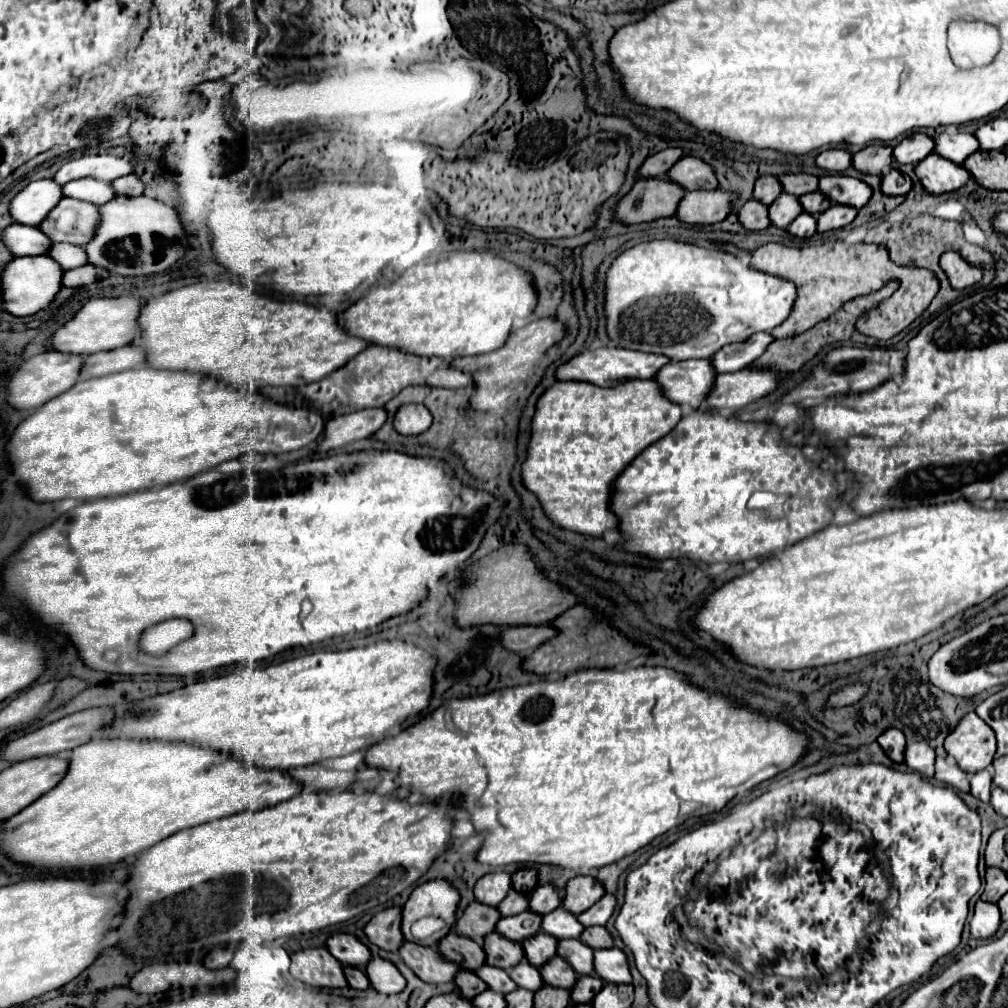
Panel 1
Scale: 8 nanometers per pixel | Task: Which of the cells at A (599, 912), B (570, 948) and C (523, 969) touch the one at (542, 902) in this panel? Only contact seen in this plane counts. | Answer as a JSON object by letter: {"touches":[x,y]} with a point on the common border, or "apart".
{"A":"apart","B":"apart","C":"apart"}

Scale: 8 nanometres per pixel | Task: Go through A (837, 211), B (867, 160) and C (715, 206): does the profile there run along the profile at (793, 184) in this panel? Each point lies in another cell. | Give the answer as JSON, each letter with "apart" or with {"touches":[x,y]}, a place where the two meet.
{"A":"apart","B":"apart","C":"apart"}

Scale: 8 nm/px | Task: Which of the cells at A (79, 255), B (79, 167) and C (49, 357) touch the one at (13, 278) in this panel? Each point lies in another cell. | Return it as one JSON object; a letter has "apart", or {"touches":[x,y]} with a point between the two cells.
{"A":{"touches":[56,261]},"B":"apart","C":"apart"}

